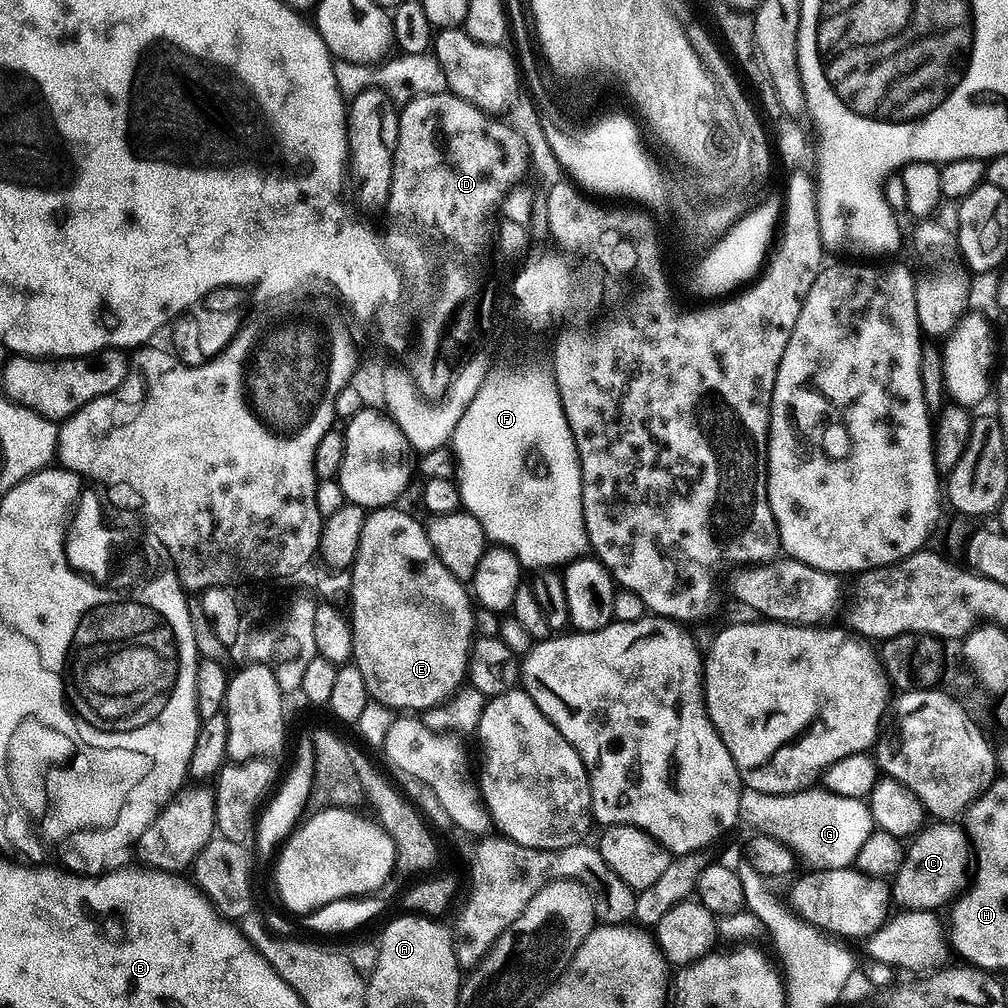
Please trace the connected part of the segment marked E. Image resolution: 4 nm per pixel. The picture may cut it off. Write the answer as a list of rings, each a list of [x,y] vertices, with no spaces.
[[[400,506],[369,511],[364,517],[358,554],[351,569],[352,660],[362,670],[366,690],[375,703],[391,710],[420,714],[423,708],[451,701],[461,691],[460,683],[470,672],[470,661],[477,635],[474,600],[469,589],[442,566],[430,546],[427,527],[419,524]]]

